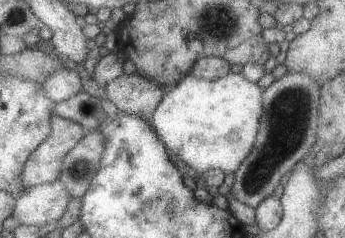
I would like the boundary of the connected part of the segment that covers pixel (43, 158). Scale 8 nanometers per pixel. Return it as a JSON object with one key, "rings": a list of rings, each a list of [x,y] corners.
{"rings":[[[59,116],[51,117],[51,131],[35,151],[29,153],[19,181],[23,187],[54,182],[59,179],[63,157],[82,140],[84,128]]]}

